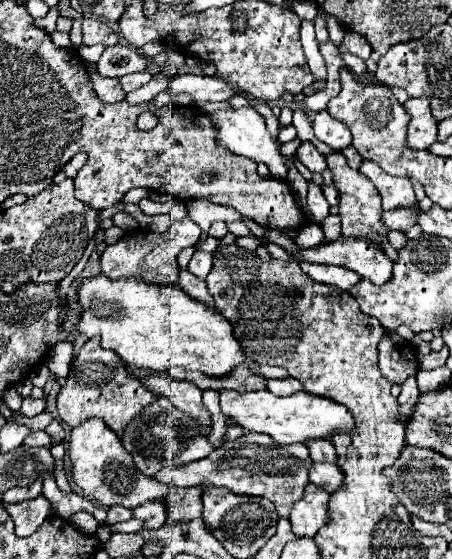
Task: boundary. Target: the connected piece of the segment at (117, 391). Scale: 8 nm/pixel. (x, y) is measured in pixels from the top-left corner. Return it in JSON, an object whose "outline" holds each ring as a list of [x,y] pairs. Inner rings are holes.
{"outline":[[[88,340],[72,362],[66,384],[58,394],[58,414],[72,428],[80,426],[88,418],[102,418],[106,426],[122,438],[126,426],[142,414],[148,404],[156,402],[156,398],[158,396],[154,396],[140,380],[128,376],[126,364],[116,356],[116,352],[100,348],[98,340]]]}

